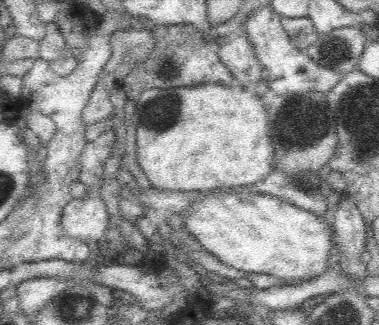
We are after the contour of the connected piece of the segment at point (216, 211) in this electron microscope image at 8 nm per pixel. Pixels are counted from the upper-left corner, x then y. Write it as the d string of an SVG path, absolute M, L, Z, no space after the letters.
M234 189L228 193L208 193L198 197L184 217L184 229L204 247L204 251L218 257L228 267L242 269L242 273L268 273L270 277L278 279L312 279L320 277L324 271L330 269L328 261L332 259L332 245L334 245L334 229L326 219L314 213L306 213L282 201L274 195L254 193L246 189Z

